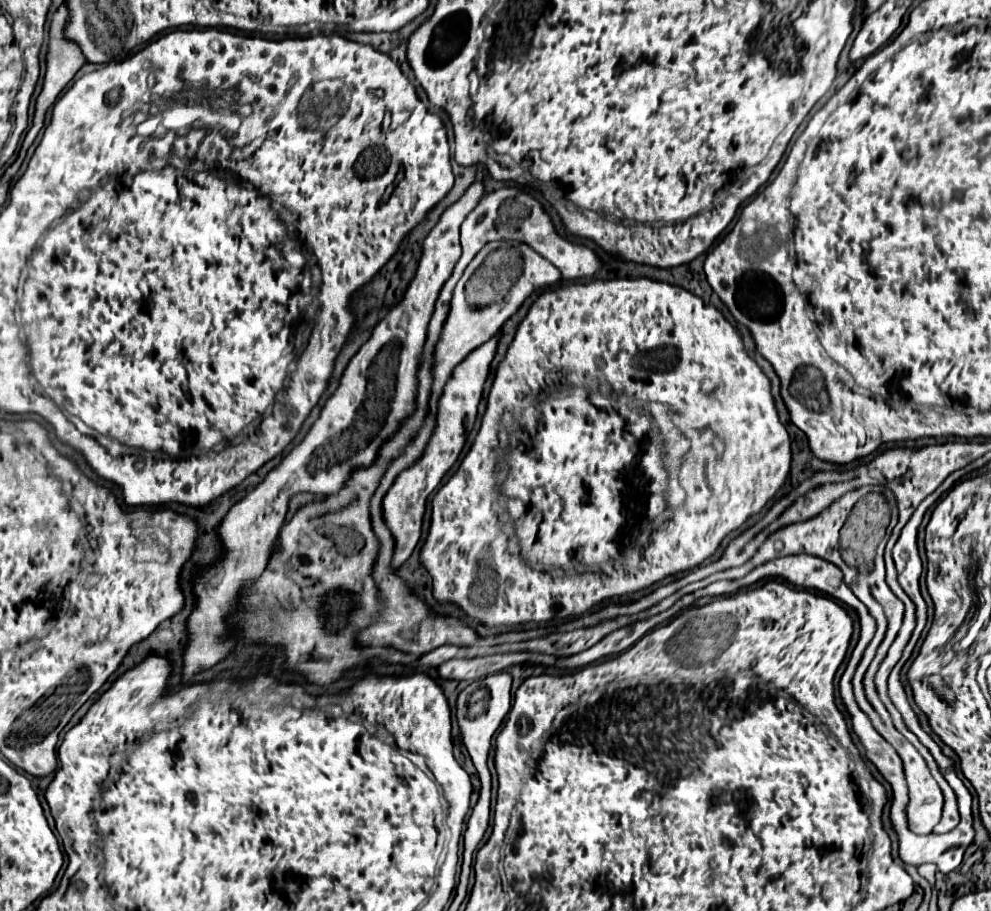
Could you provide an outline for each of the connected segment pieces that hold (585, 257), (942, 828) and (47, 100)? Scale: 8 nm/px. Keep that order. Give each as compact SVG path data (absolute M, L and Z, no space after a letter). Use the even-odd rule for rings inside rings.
M517 185L495 189L495 191L487 193L487 195L483 195L483 199L477 203L477 207L467 215L467 219L461 225L463 255L461 255L459 263L455 265L453 275L449 277L449 281L443 285L443 291L441 291L441 295L437 299L435 313L433 313L433 319L429 323L429 333L427 333L423 357L427 357L427 353L433 353L433 349L435 349L433 343L439 341L439 333L441 333L443 321L447 319L447 313L451 309L451 297L453 297L453 289L455 289L459 277L463 275L463 271L471 263L471 259L477 255L477 251L489 241L509 241L509 243L523 241L523 243L531 245L539 255L543 255L555 267L559 267L563 279L567 279L567 281L593 277L595 273L599 273L603 269L603 261L595 255L593 249L589 249L583 243L571 243L569 239L561 237L555 231L555 225L553 225L551 217L547 215L547 211L541 207L541 203L529 191L521 191Z
M945 779L939 783L939 787L943 789L943 795L945 795L945 807L943 807L943 817L935 825L933 833L949 833L951 829L955 829L959 825L957 797L955 797L955 791L949 787L949 783L945 783Z
M63 1L61 3L61 7L55 11L55 15L53 15L53 21L51 21L51 29L49 29L49 49L47 49L47 73L45 73L45 83L43 83L43 91L41 91L41 95L37 97L37 105L35 105L35 119L33 119L33 125L31 125L31 129L27 131L27 137L24 138L23 143L21 145L20 151L18 153L18 157L16 160L8 167L6 173L13 177L18 170L20 169L29 147L32 145L33 141L35 141L35 137L37 137L37 133L39 133L39 129L43 127L43 119L45 119L45 113L47 113L47 109L55 103L55 99L57 99L57 95L63 91L63 87L75 77L75 73L87 63L87 59L83 57L83 53L81 53L81 49L79 49L79 45L75 43L75 41L71 41L71 39L65 39L65 29L67 29L67 21L69 21L69 13L67 13L69 9L67 9L67 1Z

